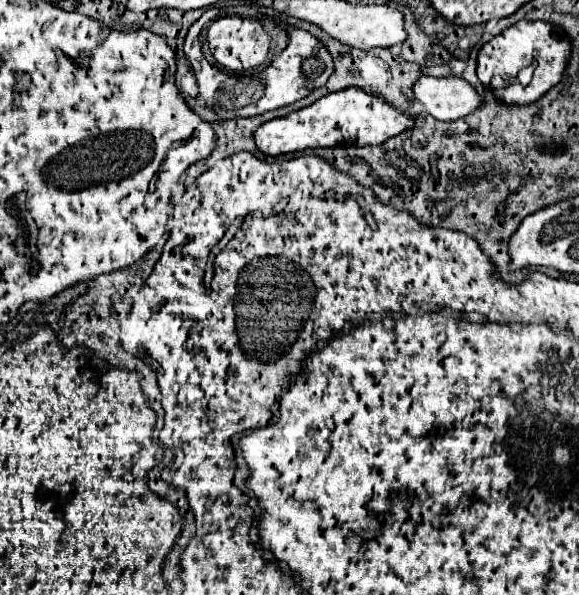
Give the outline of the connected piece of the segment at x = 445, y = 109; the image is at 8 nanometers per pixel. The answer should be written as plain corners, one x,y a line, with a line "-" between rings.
422,76
414,84
416,98
438,120
458,120
484,106
484,98
464,78

